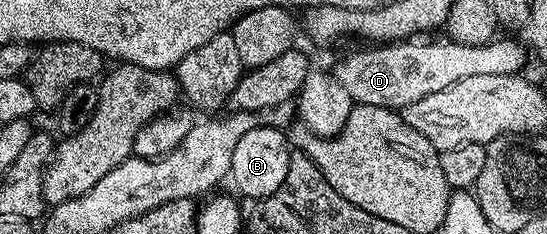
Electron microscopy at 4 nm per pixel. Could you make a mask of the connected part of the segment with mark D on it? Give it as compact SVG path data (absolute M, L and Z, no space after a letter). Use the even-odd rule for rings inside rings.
M507 38L492 40L486 46L477 44L461 44L444 40L444 42L423 42L427 40L398 40L390 44L381 44L376 48L367 48L357 54L343 58L333 67L333 73L341 88L349 92L349 96L360 106L390 106L402 108L423 100L425 96L433 96L433 92L441 92L441 88L449 88L449 84L457 84L457 80L466 80L469 76L505 76L518 74L524 68L528 47L522 41L513 42Z

